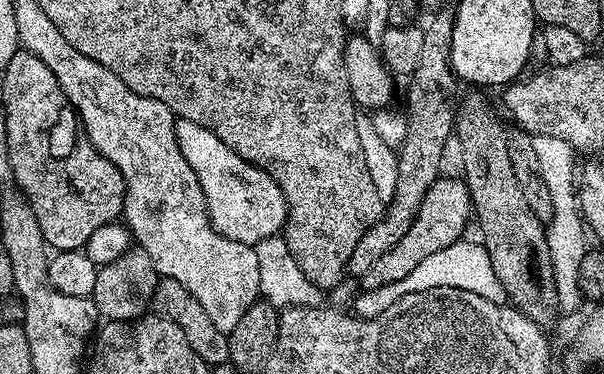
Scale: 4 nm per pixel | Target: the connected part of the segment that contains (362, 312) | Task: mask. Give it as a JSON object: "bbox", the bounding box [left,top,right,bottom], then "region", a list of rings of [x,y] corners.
{"bbox":[353,240,504,318],"region":[[[460,240],[454,242],[449,248],[441,252],[433,252],[433,256],[425,256],[405,280],[397,280],[397,284],[385,284],[377,292],[366,295],[364,302],[359,302],[353,307],[354,313],[361,318],[375,318],[383,310],[388,310],[397,300],[409,296],[413,292],[425,292],[433,288],[461,288],[465,292],[477,292],[477,296],[485,296],[485,300],[503,302],[504,293],[501,284],[494,276],[493,264],[487,255],[486,248],[478,241],[467,242]]]}

